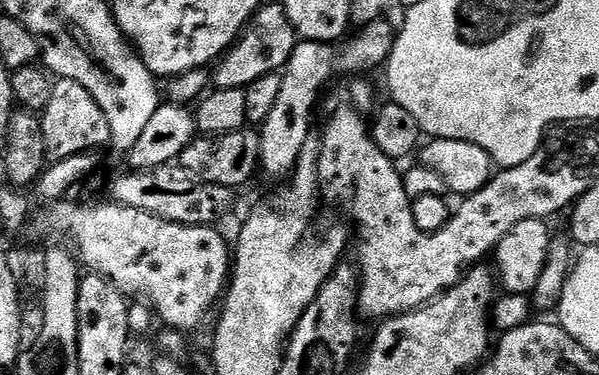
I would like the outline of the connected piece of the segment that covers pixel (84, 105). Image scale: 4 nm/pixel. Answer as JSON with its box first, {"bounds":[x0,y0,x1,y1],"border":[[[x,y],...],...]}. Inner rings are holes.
{"bounds":[41,78,111,160],"border":[[[61,78],[52,85],[49,104],[41,111],[41,121],[47,156],[51,160],[77,156],[86,150],[99,150],[111,140],[109,120],[105,120],[105,112],[97,108],[97,100],[93,100],[93,96],[89,96],[89,92],[81,88],[77,80]]]}

